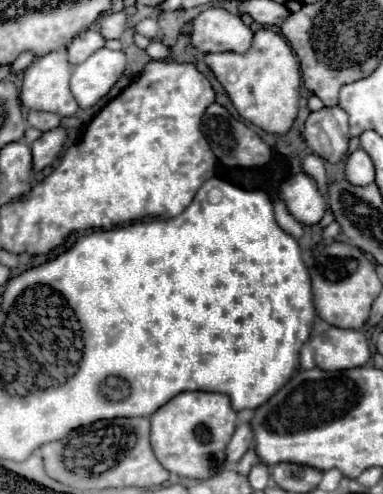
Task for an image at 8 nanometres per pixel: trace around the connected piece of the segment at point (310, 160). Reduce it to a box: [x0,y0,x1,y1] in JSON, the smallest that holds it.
[304,154,328,196]

